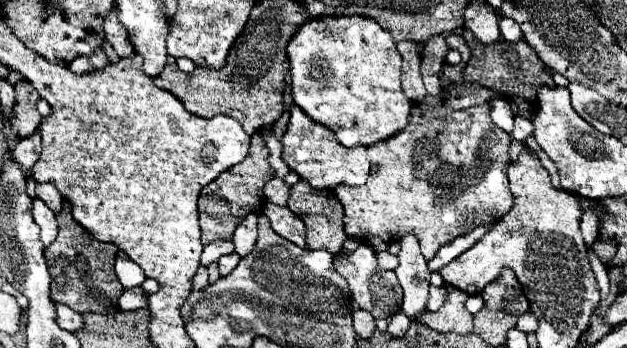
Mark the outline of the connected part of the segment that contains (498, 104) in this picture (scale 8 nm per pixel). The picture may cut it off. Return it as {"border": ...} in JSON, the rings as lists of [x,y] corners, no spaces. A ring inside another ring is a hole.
{"border":[[[504,99],[492,101],[490,117],[492,117],[492,121],[494,121],[500,129],[504,129],[506,133],[512,133],[512,127],[514,127],[514,113],[512,113],[512,109],[508,107],[508,103],[506,103]]]}

